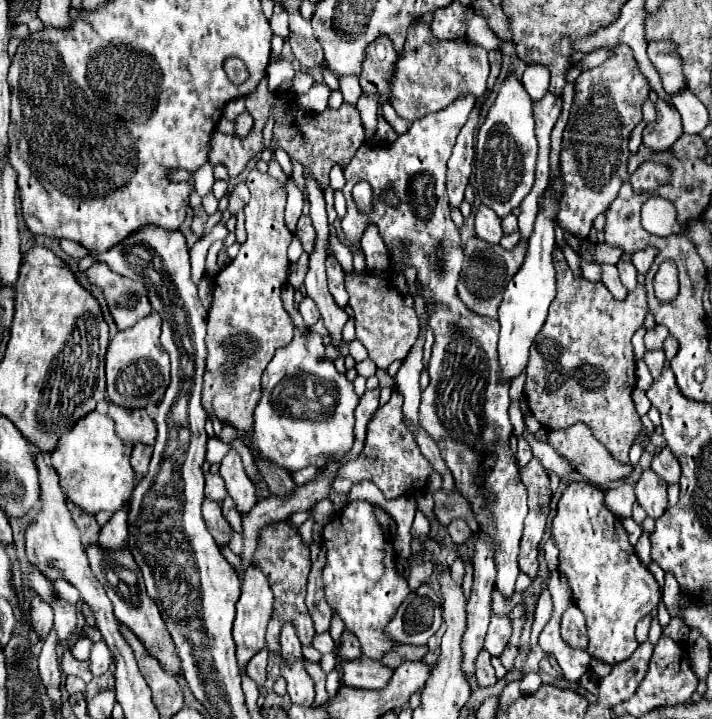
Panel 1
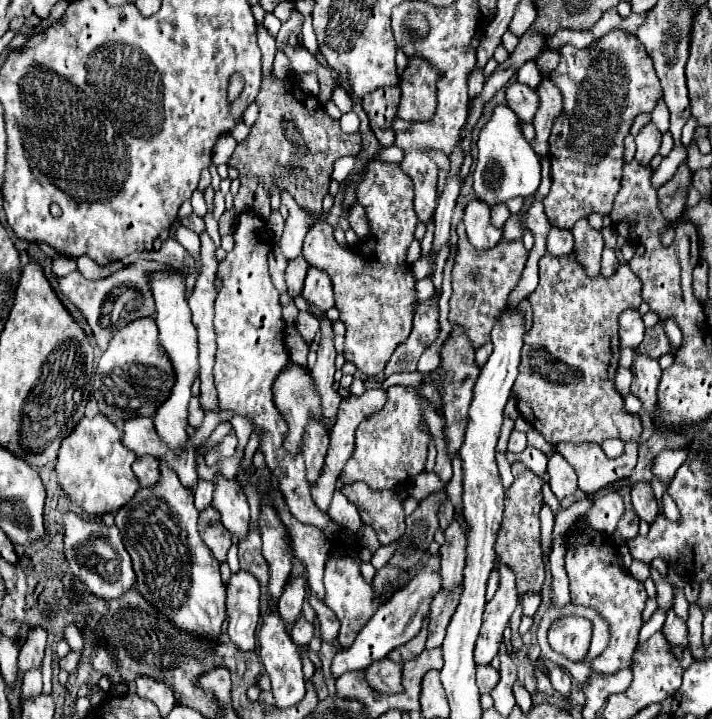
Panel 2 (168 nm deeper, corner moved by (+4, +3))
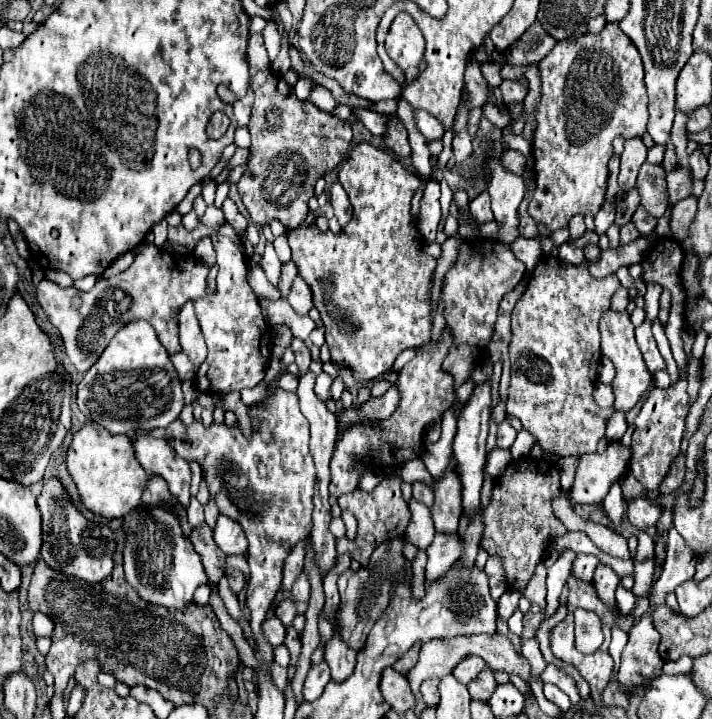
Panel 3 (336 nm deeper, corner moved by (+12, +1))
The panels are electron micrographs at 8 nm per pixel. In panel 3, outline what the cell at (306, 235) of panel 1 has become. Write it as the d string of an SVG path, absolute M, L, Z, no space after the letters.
M360 142L340 166L338 182L344 186L353 209L352 220L343 228L342 234L336 236L332 232L320 232L316 224L312 224L290 230L288 242L300 276L314 292L314 306L320 310L326 326L326 344L330 348L332 362L348 366L358 382L366 382L388 372L402 350L430 340L432 320L428 292L436 260L422 254L424 240L410 218L410 200L420 186L416 174L408 174L408 170L388 152L374 148L368 142Z

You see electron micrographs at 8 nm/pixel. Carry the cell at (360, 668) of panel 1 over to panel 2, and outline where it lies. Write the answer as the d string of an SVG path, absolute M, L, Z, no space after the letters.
M384 658L378 664L366 668L366 680L372 688L384 694L398 694L402 692L402 666Z

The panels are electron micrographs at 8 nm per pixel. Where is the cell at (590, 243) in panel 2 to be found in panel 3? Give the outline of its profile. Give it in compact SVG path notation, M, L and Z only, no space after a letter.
M576 214L576 218L570 220L570 238L572 240L578 240L582 238L586 232L586 226L584 226L584 218L580 214Z

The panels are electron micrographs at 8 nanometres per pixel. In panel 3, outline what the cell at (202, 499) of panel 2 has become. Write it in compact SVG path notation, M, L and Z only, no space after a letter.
M192 498L192 502L190 502L190 506L186 508L186 518L188 518L188 524L192 526L192 528L196 528L196 526L200 526L202 522L204 522L204 512L202 512L202 504L196 500L196 498Z

